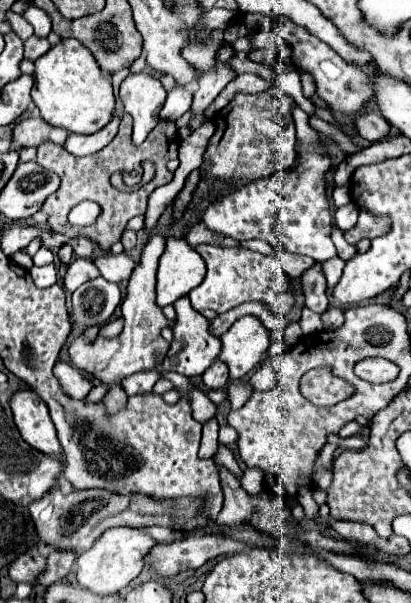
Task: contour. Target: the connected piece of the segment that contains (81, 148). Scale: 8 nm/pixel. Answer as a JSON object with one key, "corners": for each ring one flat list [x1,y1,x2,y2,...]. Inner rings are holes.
{"corners":[[115,113,113,119,97,133,91,135,69,135,69,139,65,141,65,149,73,155,91,155,97,153,99,149,105,147,105,143,109,143,119,127,119,115]]}

